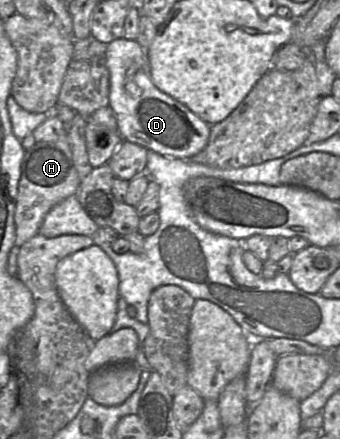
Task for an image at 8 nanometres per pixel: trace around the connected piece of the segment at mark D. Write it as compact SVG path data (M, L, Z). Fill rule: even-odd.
M121 37L108 43L106 65L110 72L108 106L116 114L117 131L123 141L139 144L169 158L186 160L206 147L211 126L154 85L147 51L136 40Z

